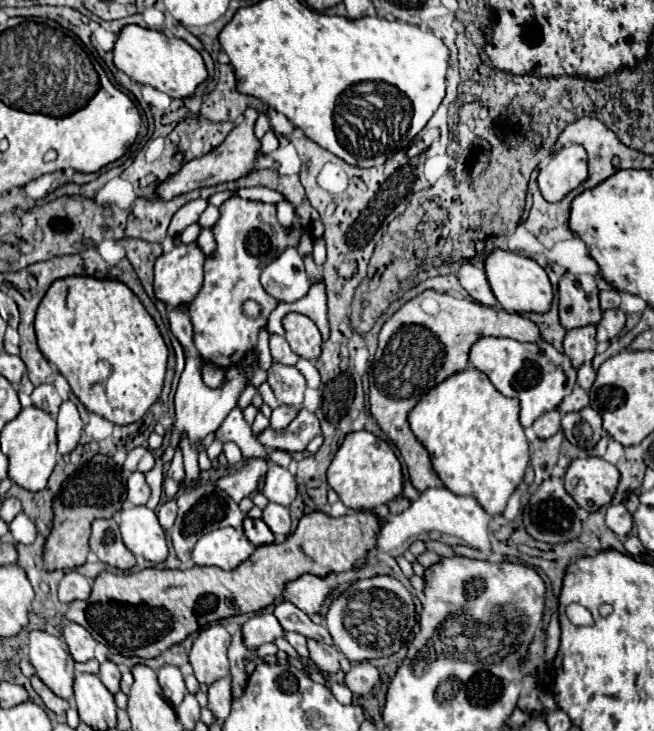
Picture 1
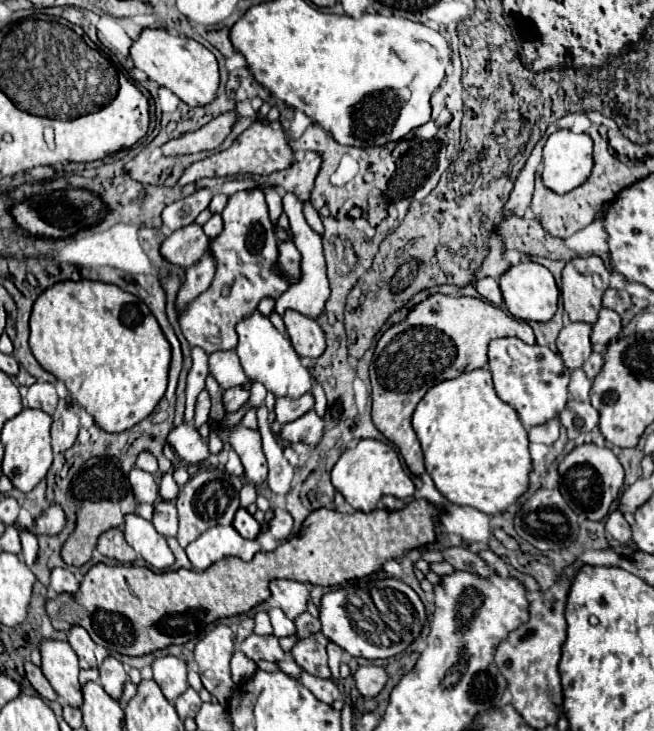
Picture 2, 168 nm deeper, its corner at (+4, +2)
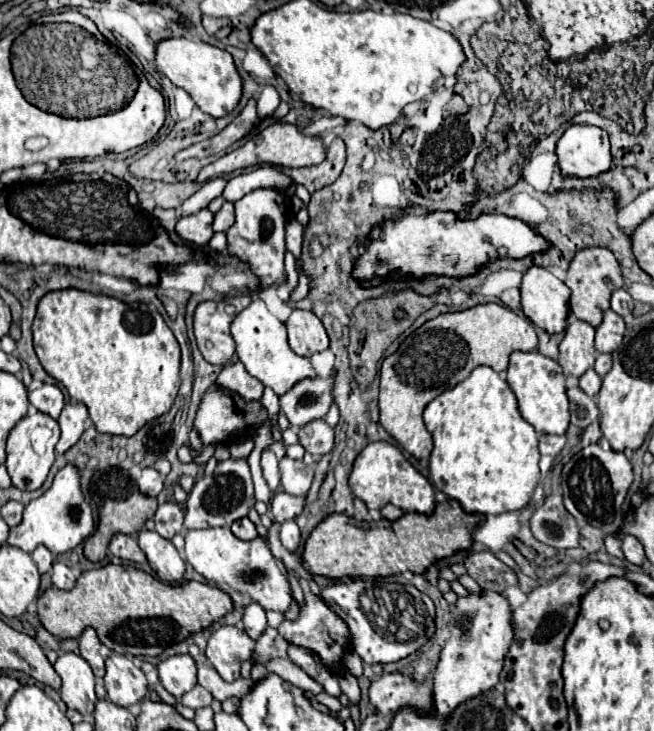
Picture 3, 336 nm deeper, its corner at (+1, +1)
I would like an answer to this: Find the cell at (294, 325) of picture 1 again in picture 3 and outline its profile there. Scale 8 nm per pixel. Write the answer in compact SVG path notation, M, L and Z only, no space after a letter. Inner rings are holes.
M294 309L286 321L286 329L292 351L302 357L312 357L328 349L328 333L312 311Z

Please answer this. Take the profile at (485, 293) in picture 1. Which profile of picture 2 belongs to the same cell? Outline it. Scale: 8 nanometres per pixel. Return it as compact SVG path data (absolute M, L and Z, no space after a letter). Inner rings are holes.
M479 278L479 280L475 280L473 286L475 286L477 292L479 292L485 300L489 300L491 304L495 304L495 306L501 306L501 304L503 304L501 290L499 290L499 284L497 284L495 278Z

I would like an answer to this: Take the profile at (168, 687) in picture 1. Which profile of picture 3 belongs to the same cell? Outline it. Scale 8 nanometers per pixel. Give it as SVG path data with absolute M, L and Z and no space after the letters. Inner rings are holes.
M174 655L166 661L160 661L158 675L162 685L180 699L186 691L196 685L196 663L190 655Z

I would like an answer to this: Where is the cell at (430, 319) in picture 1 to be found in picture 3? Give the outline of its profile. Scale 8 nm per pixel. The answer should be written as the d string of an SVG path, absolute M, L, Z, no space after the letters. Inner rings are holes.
M496 303L476 305L426 321L424 327L402 341L394 355L382 361L378 399L382 427L416 459L430 457L432 437L422 421L422 413L432 399L450 387L450 373L454 373L454 385L470 377L480 365L488 365L500 373L508 369L512 351L534 351L536 345L534 323Z

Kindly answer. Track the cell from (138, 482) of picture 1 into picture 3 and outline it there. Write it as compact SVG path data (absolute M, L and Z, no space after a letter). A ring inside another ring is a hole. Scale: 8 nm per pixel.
M148 467L142 471L142 477L138 479L138 487L144 495L156 497L164 487L164 477L154 467Z

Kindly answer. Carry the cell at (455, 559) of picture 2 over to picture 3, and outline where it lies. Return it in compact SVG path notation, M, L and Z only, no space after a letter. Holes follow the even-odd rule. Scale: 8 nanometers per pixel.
M490 551L468 553L464 565L468 569L468 575L488 591L502 593L506 587L518 583L516 573L506 567L500 559L496 559Z

